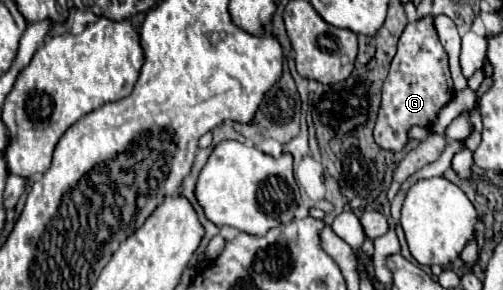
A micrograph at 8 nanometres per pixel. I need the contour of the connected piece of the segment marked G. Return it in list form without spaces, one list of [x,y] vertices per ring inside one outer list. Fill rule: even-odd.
[[[423,16],[413,24],[407,24],[397,46],[397,54],[391,60],[389,74],[383,82],[383,100],[375,124],[375,142],[391,152],[403,150],[407,144],[407,130],[411,126],[431,126],[439,110],[453,98],[453,80],[447,64],[445,48],[439,42],[433,26],[433,16]]]

